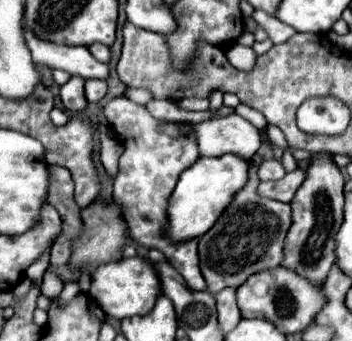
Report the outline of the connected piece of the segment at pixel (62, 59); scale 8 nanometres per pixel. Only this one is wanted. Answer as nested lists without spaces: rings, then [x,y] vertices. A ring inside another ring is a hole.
[[[24,25],[24,39],[36,65],[48,69],[62,69],[70,75],[82,75],[84,79],[108,79],[108,65],[92,57],[88,47],[66,47],[60,43],[44,43]]]

